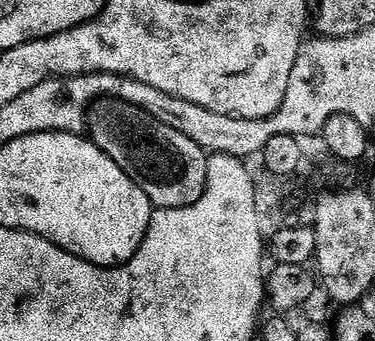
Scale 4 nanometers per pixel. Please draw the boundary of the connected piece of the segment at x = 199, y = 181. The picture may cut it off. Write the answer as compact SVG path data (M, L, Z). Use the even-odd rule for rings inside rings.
M120 99L108 101L109 108L94 107L87 116L87 132L103 150L149 196L154 209L186 208L205 196L209 181L209 156L191 142L187 134L171 130L142 108L130 108Z

